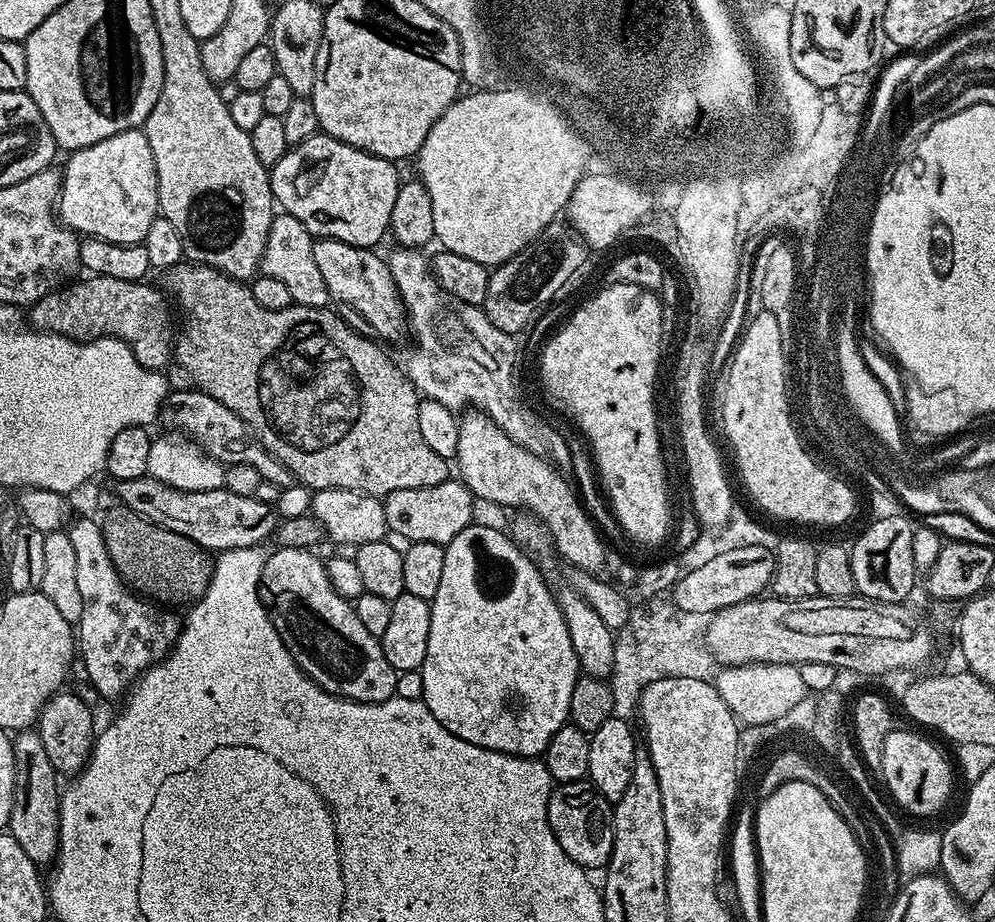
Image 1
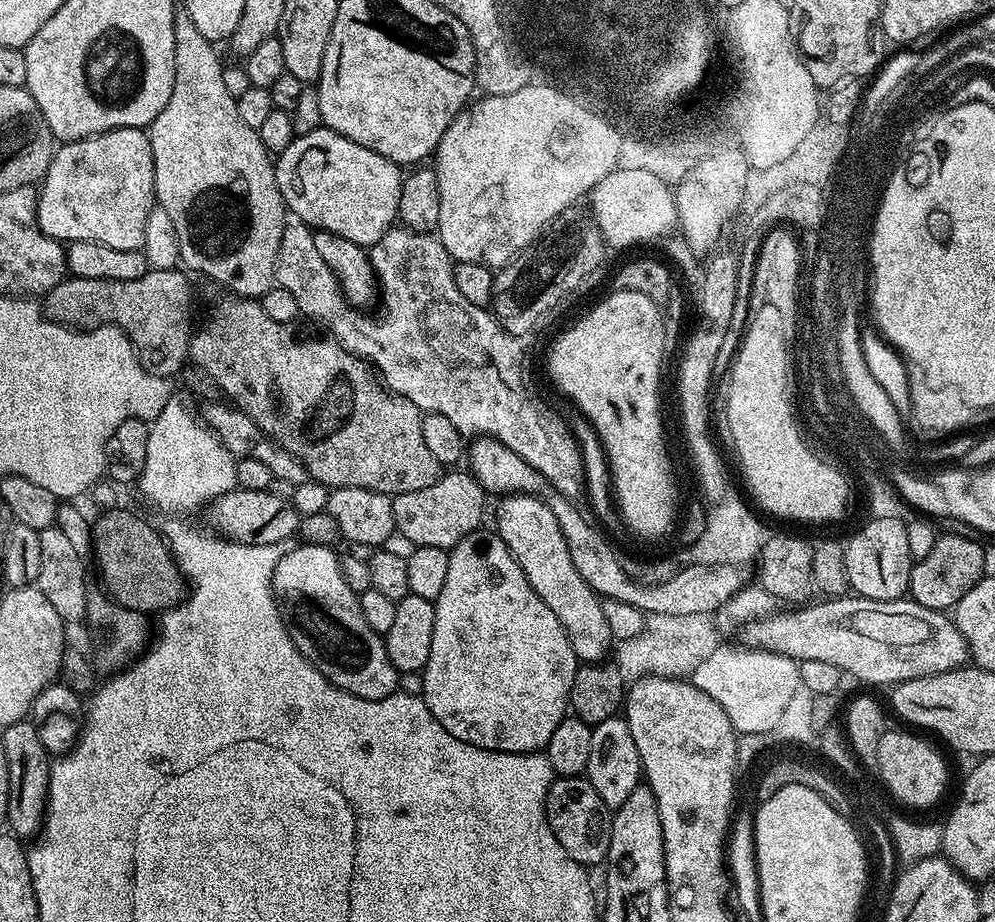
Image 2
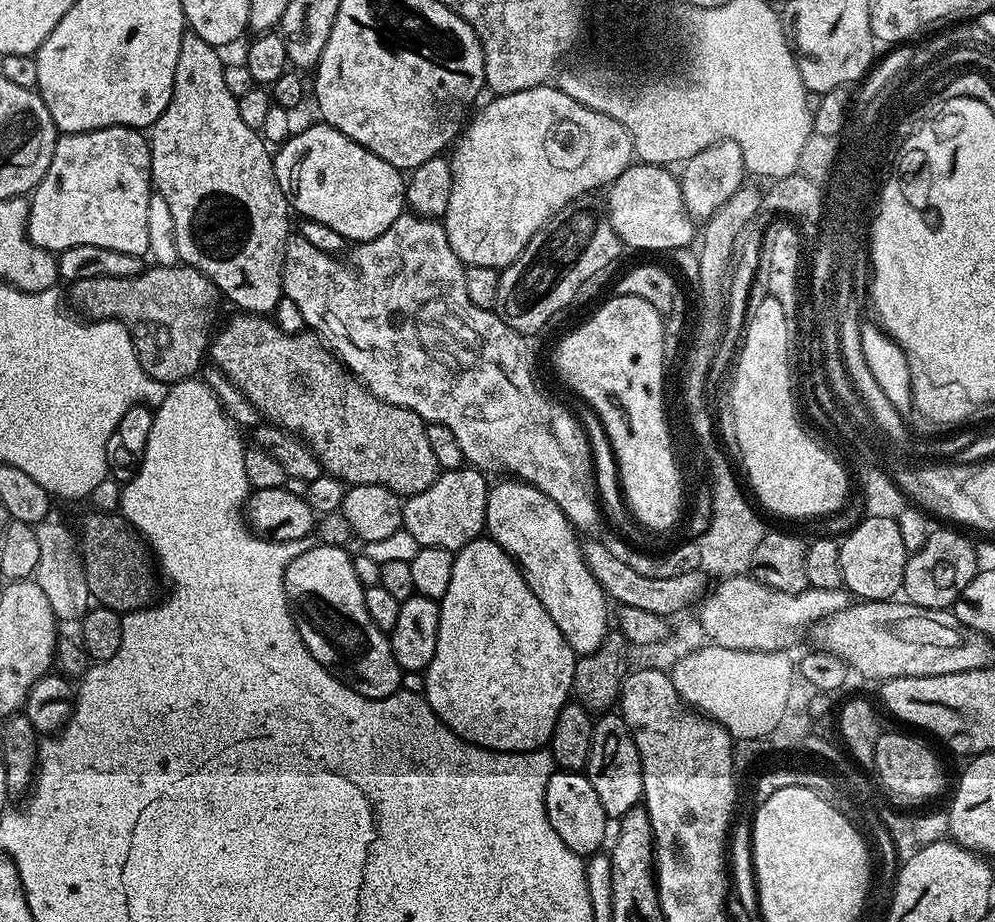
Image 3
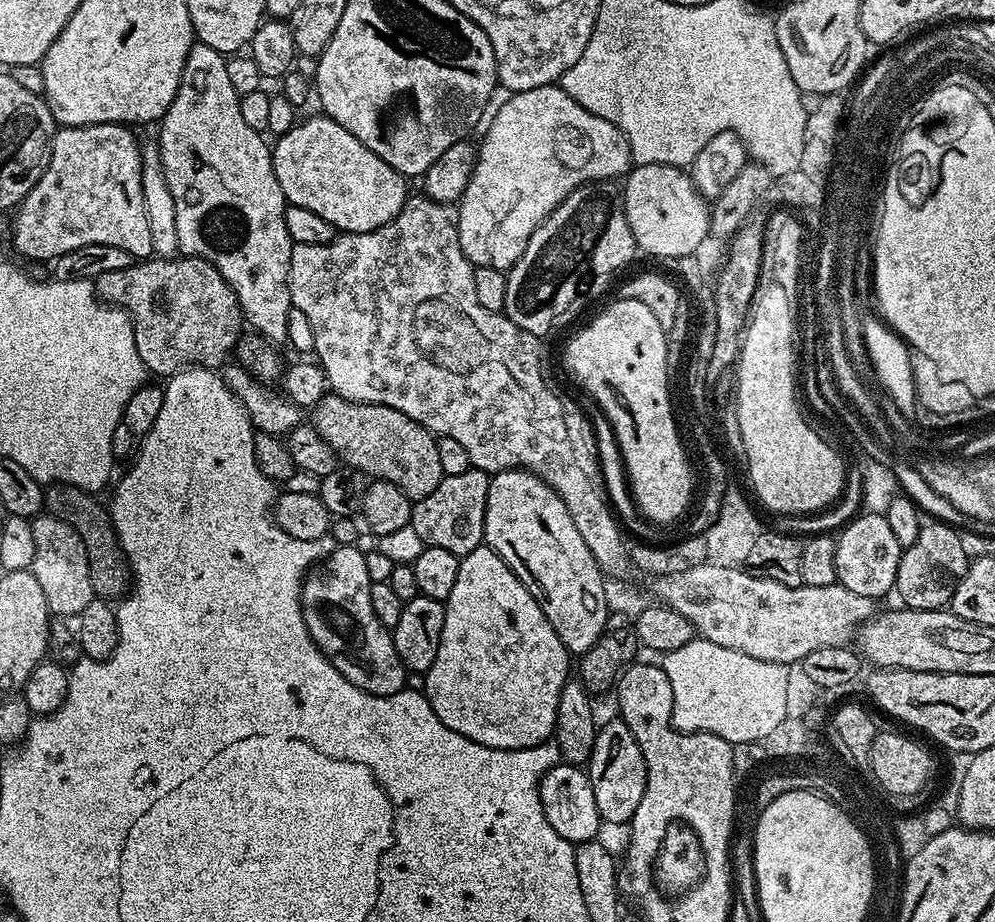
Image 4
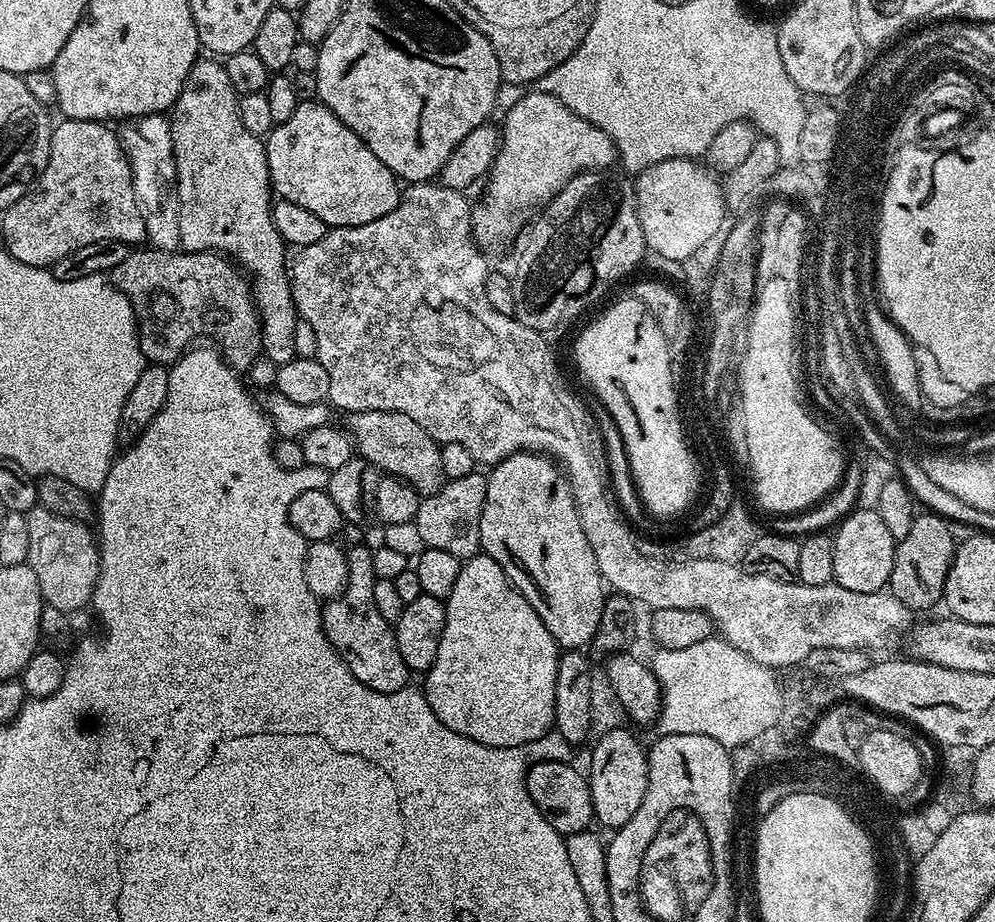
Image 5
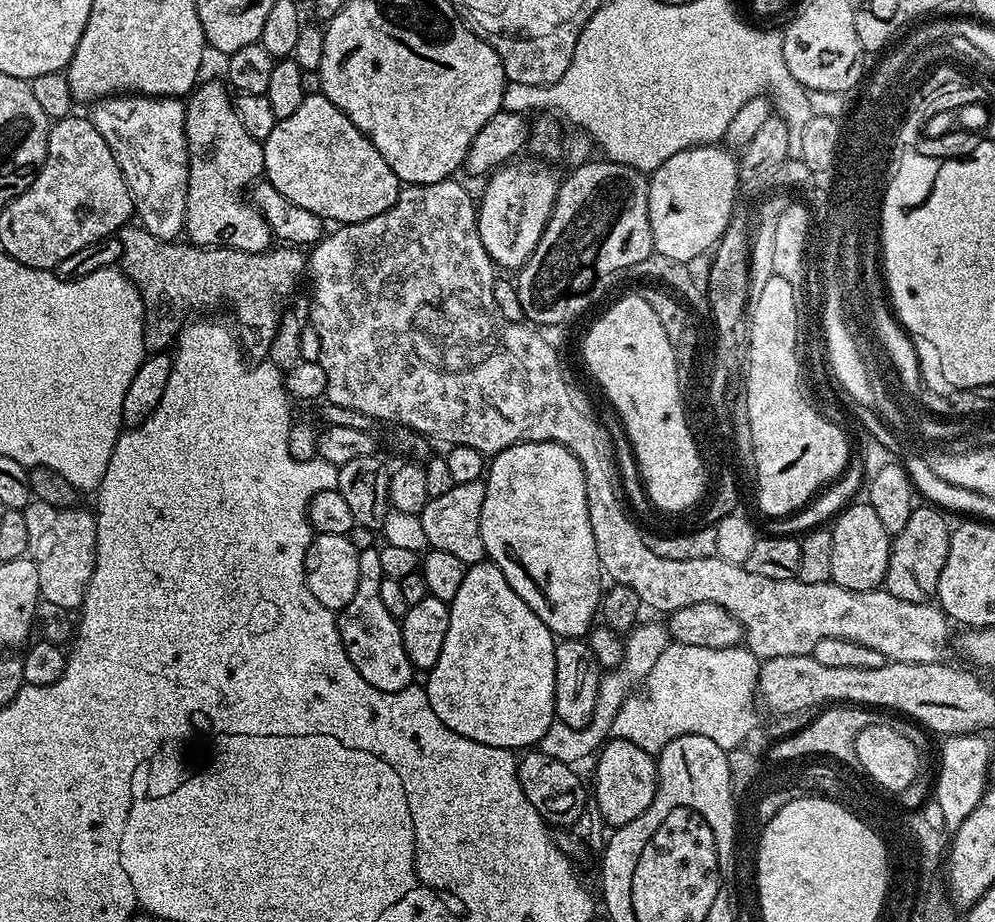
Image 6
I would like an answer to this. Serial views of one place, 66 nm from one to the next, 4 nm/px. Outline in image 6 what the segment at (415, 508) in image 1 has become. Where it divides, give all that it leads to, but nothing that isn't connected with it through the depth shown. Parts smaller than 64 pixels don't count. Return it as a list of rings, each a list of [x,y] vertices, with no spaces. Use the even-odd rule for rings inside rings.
[[[479,479],[465,484],[453,484],[446,494],[438,494],[429,499],[427,506],[420,511],[418,523],[428,539],[429,549],[447,550],[466,565],[478,564],[485,559],[482,542],[482,502],[486,498],[484,480]]]

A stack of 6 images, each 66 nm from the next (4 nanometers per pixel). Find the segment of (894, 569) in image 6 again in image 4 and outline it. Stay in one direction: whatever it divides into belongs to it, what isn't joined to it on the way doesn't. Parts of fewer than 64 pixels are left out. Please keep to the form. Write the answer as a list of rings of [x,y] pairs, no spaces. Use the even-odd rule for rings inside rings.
[[[921,523],[914,546],[903,549],[898,562],[894,592],[900,595],[899,603],[903,607],[935,612],[951,605],[954,590],[970,563],[970,555],[964,549],[964,540],[959,535],[961,533],[949,524]]]

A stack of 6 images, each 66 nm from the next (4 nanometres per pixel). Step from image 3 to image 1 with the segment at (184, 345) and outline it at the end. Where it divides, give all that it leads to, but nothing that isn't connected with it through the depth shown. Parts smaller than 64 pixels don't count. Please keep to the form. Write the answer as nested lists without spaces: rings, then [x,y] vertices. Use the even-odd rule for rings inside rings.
[[[94,275],[84,279],[88,280],[77,279],[57,288],[54,292],[47,292],[38,303],[27,309],[27,323],[37,332],[56,332],[59,336],[77,342],[94,340],[98,336],[114,336],[123,340],[124,345],[134,354],[134,358],[138,358],[142,367],[153,370],[168,368],[174,356],[174,320],[172,324],[173,309],[170,307],[169,297],[159,287],[156,289],[154,285],[148,284],[149,282]]]

